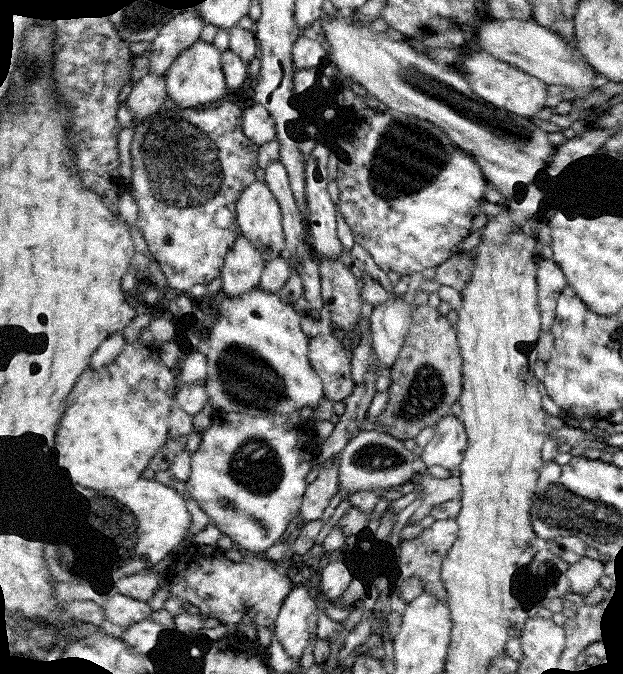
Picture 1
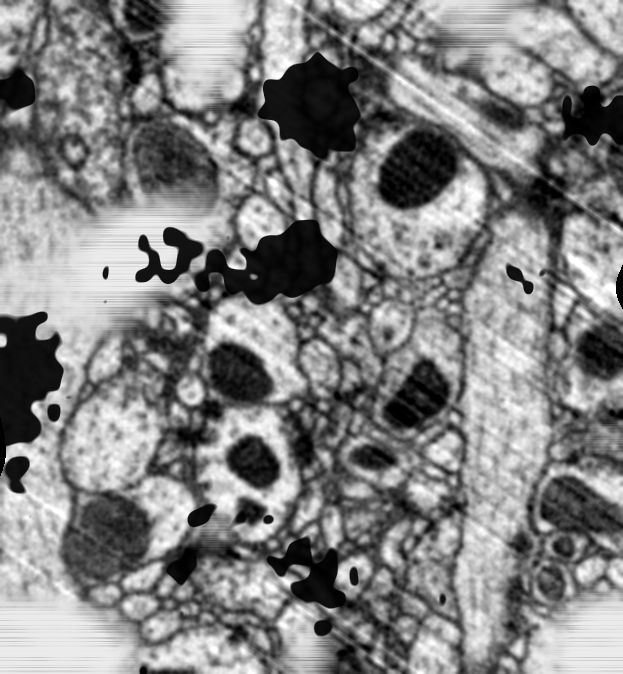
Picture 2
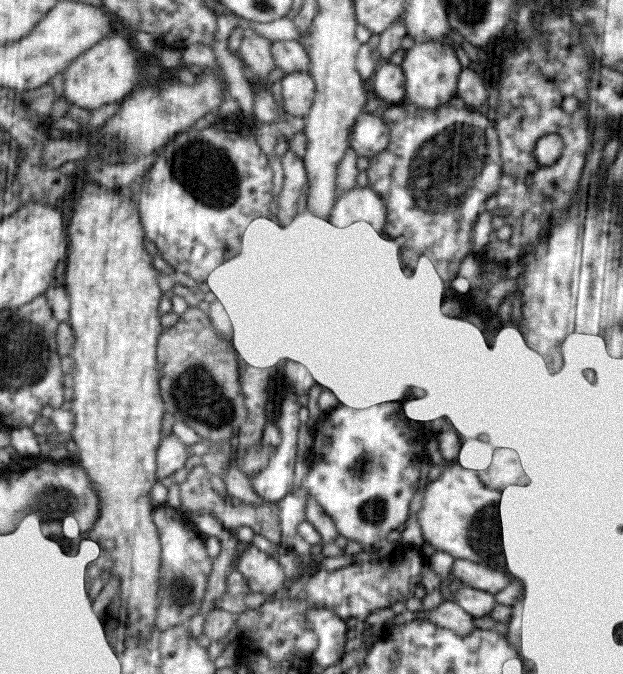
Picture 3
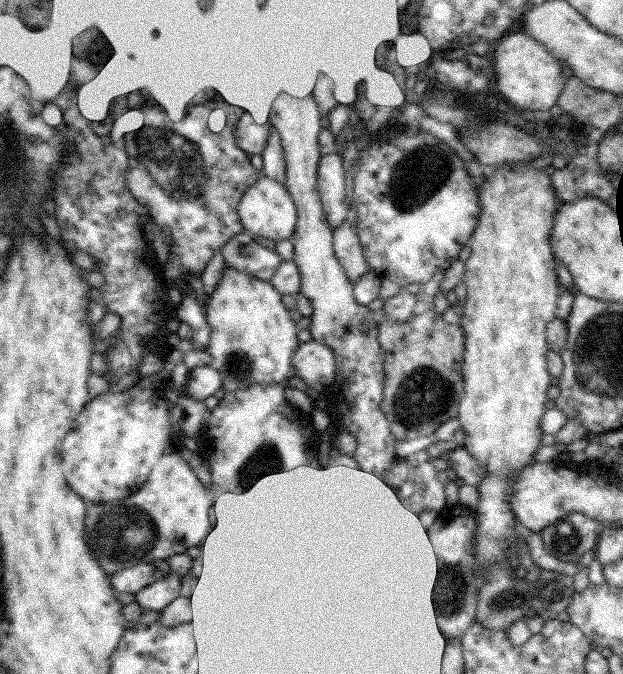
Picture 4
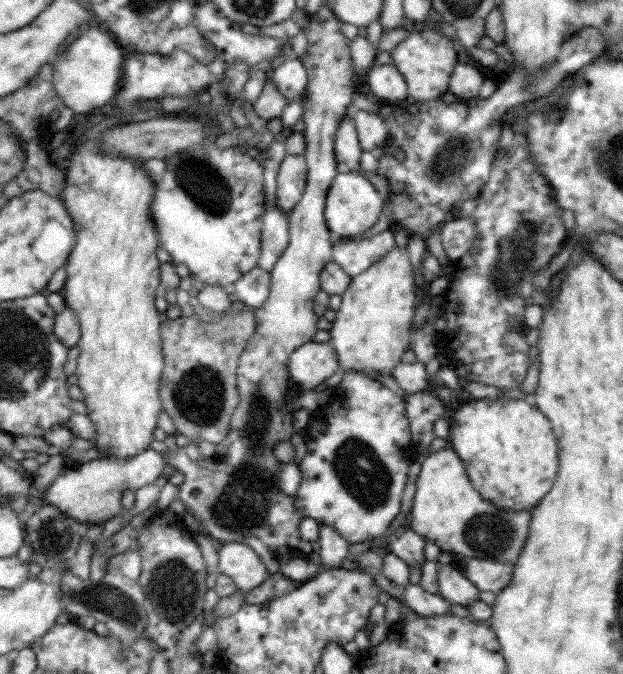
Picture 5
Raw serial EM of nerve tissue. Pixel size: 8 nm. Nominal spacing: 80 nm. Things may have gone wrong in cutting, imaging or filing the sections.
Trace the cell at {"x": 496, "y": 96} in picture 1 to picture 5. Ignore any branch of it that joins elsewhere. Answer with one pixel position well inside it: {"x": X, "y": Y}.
{"x": 88, "y": 76}

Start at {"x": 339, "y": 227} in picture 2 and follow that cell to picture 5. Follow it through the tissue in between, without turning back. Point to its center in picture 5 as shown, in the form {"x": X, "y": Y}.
{"x": 292, "y": 179}

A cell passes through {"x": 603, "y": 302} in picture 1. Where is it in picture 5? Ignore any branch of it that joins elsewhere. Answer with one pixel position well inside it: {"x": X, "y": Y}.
{"x": 3, "y": 267}

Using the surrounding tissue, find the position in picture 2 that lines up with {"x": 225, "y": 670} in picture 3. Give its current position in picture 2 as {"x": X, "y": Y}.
{"x": 397, "y": 670}

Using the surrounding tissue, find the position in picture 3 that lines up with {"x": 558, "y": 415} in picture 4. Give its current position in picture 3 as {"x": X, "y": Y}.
{"x": 64, "y": 415}

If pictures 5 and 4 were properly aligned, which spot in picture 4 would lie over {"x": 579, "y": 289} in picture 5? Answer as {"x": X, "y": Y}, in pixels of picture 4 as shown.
{"x": 43, "y": 289}

